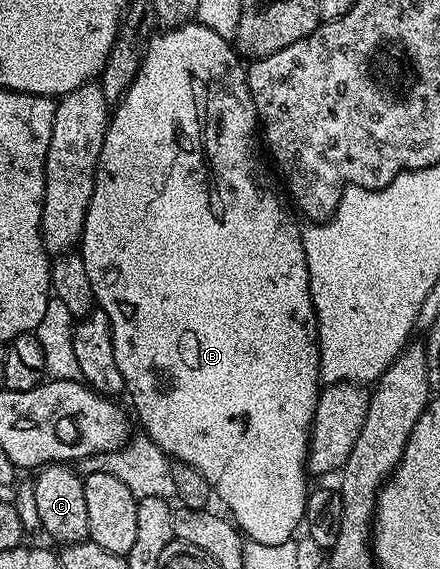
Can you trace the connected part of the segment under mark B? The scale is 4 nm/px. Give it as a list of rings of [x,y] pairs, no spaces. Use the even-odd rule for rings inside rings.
[[[198,22],[161,30],[152,37],[145,47],[141,69],[109,117],[109,129],[103,138],[103,150],[97,163],[95,186],[87,206],[79,255],[83,258],[83,266],[87,266],[87,276],[91,278],[96,307],[103,308],[109,319],[115,362],[123,373],[125,392],[133,399],[133,408],[145,427],[142,428],[144,435],[152,438],[155,446],[162,448],[166,456],[181,460],[187,466],[195,466],[195,470],[207,478],[212,495],[225,503],[224,511],[249,540],[256,540],[263,546],[279,546],[290,543],[294,539],[293,531],[302,527],[305,502],[311,491],[311,484],[305,481],[305,476],[309,427],[313,424],[321,384],[317,315],[313,309],[313,296],[309,293],[302,225],[297,225],[298,217],[291,211],[290,205],[281,201],[253,145],[253,131],[258,131],[259,121],[249,93],[247,68],[241,63],[242,57],[228,39]]]

